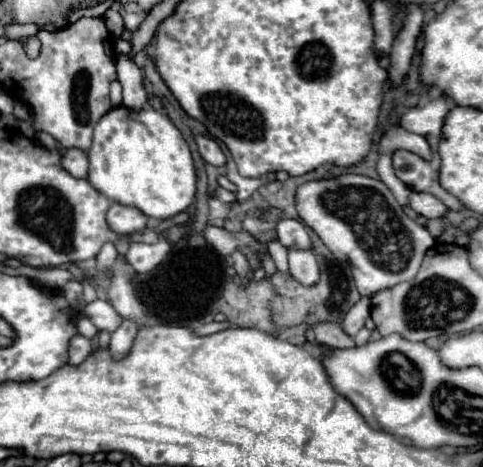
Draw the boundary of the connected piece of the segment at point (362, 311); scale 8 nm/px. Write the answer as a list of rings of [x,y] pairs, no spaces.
[[[361,297],[361,299],[359,299],[359,303],[355,303],[355,307],[351,307],[351,309],[345,313],[343,323],[341,323],[343,331],[345,331],[347,335],[355,337],[355,333],[363,327],[365,319],[369,317],[369,309],[371,309],[371,301]]]

